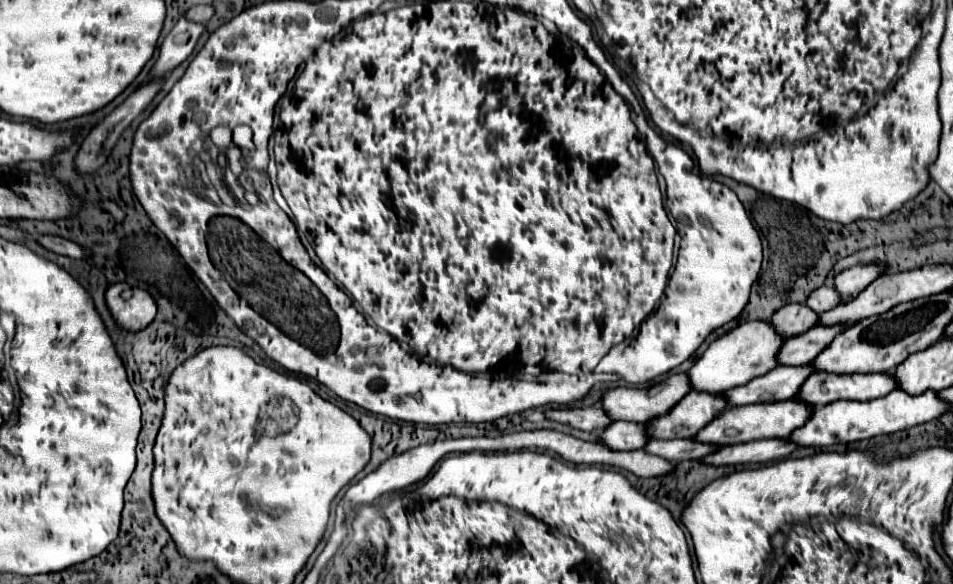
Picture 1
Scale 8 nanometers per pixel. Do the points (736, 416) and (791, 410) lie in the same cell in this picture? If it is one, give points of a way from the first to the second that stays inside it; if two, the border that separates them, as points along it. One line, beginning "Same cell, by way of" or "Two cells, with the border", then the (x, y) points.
Same cell, by way of (763, 414)

